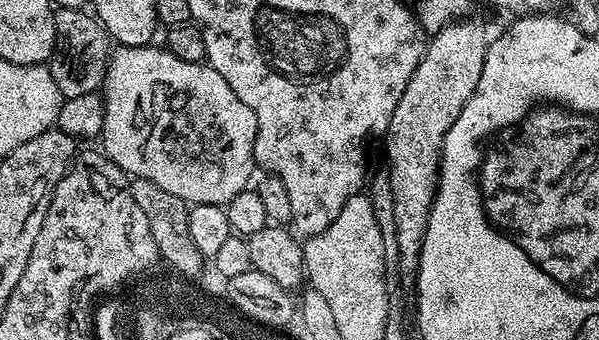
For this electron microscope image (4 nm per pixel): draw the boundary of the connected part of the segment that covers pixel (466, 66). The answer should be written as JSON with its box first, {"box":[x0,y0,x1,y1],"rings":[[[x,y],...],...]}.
{"box":[382,19,488,279],"rings":[[[472,19],[457,21],[435,33],[425,44],[424,54],[414,71],[410,75],[410,83],[406,83],[406,91],[402,91],[402,99],[398,99],[398,107],[394,107],[394,115],[390,119],[388,132],[382,138],[384,153],[388,156],[386,172],[390,179],[391,190],[394,195],[394,224],[397,232],[398,255],[400,256],[399,276],[408,279],[415,278],[420,269],[420,252],[422,243],[426,239],[426,227],[432,210],[432,198],[436,192],[438,180],[438,158],[444,137],[454,127],[454,119],[462,115],[462,107],[474,95],[478,87],[478,79],[482,79],[482,67],[486,63],[488,54],[488,38],[483,29]]]}

